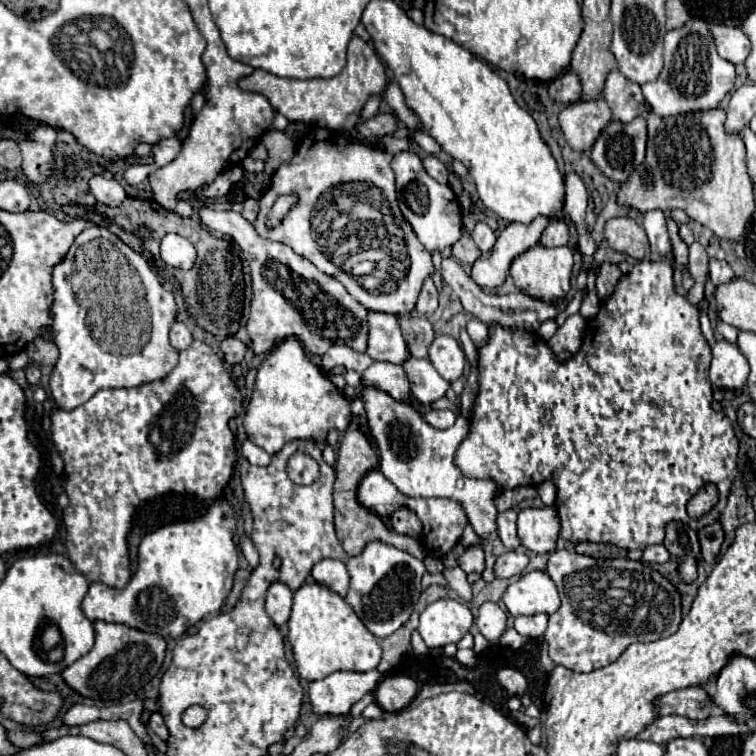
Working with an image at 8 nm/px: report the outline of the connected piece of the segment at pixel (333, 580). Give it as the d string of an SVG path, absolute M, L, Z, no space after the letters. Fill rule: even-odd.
M321 559L321 561L317 561L313 565L311 577L313 577L315 583L325 585L333 593L339 593L341 597L347 595L349 575L347 575L347 569L345 569L345 563L343 561L337 561L337 559Z

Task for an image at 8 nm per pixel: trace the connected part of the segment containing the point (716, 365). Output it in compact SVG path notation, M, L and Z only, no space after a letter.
M721 339L713 345L713 361L709 369L709 381L713 387L739 391L749 375L749 363L737 345Z

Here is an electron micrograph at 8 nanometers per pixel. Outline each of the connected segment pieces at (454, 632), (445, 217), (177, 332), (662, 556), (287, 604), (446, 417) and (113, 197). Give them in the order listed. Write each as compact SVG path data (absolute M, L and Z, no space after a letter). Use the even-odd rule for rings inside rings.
M445 597L425 607L417 631L429 649L437 649L447 643L457 643L471 629L471 623L473 615L467 605Z
M413 151L397 153L391 161L391 169L397 181L397 201L401 213L411 223L415 235L427 247L427 251L435 251L435 249L443 251L445 247L455 245L463 235L463 221L461 221L457 197L451 191L451 187L441 185L433 177L429 177L427 171L423 169L419 155L415 155Z
M175 321L175 323L173 323L171 333L169 333L169 339L171 339L171 345L173 345L177 351L183 351L183 349L187 349L187 347L193 343L191 331L189 331L187 325L181 323L181 321Z
M647 545L641 557L643 563L667 563L669 559L669 551L663 545Z
M273 583L267 591L267 613L277 627L285 625L291 615L293 591L285 583Z
M429 411L427 415L425 415L425 421L431 425L431 427L435 427L435 429L447 429L447 427L451 427L453 423L455 423L455 413L453 411Z
M95 175L89 179L89 191L97 199L97 203L103 203L109 207L119 207L119 203L123 203L123 199L127 197L119 181L105 179L101 175Z

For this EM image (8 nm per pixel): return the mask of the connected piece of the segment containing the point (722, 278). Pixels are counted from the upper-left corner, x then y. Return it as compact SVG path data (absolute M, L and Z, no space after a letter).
M711 259L709 261L709 277L711 277L713 285L721 285L721 283L731 281L735 275L733 275L733 269L725 261Z

